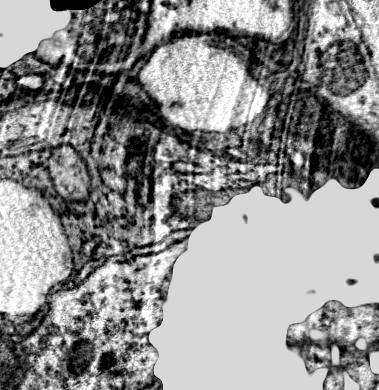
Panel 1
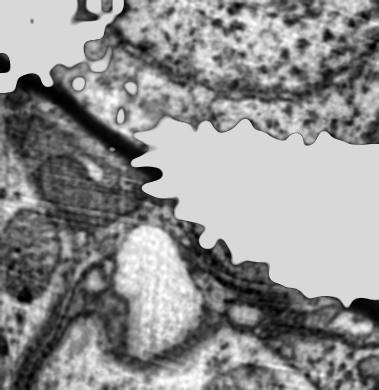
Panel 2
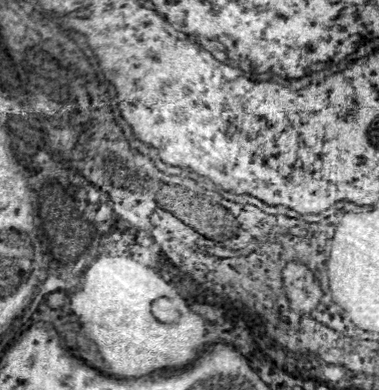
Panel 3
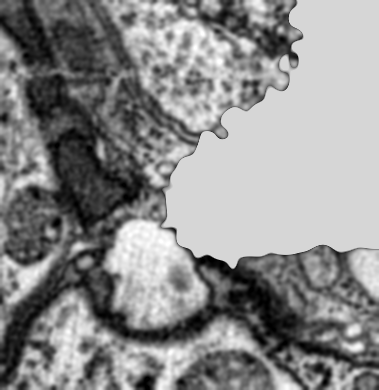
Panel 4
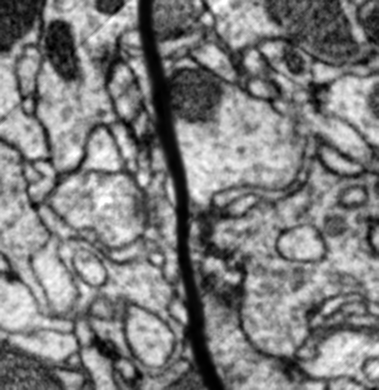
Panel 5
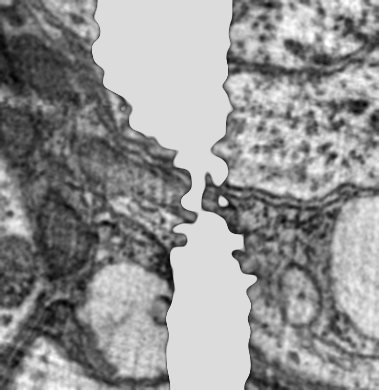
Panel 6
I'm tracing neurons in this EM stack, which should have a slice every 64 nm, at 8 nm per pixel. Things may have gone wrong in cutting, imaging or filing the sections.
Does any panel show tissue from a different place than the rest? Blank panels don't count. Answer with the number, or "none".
5

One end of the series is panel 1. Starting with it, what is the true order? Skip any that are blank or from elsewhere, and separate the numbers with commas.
1, 6, 3, 4, 2

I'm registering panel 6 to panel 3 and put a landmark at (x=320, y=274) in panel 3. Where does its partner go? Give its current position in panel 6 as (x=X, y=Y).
(x=321, y=273)

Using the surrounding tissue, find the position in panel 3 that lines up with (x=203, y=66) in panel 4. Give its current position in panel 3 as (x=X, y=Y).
(x=189, y=94)

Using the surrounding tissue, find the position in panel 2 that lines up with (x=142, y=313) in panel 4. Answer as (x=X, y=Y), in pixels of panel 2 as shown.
(x=147, y=347)

